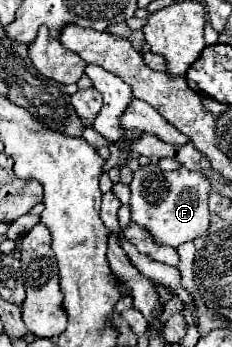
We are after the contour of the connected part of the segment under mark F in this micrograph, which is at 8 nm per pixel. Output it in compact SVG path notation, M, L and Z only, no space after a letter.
M149 163L133 173L129 187L131 221L145 227L157 243L179 247L181 243L195 239L195 235L201 235L209 227L207 199L211 193L211 183L205 175L187 171L185 167L165 173L155 163Z

